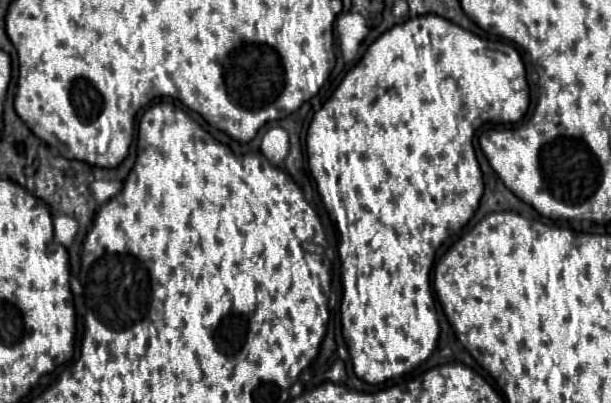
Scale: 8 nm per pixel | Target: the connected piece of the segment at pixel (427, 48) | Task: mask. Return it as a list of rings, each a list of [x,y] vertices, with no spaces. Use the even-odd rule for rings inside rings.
[[[418,16],[410,18],[404,24],[398,24],[384,32],[362,56],[362,60],[344,76],[338,90],[330,96],[330,100],[318,110],[310,122],[308,136],[306,136],[306,150],[308,150],[308,166],[316,180],[318,194],[326,206],[328,216],[332,218],[334,232],[340,232],[343,237],[339,242],[338,253],[341,260],[342,286],[342,334],[350,350],[350,358],[354,364],[354,372],[360,380],[368,384],[384,384],[392,378],[400,378],[414,368],[418,368],[422,362],[426,362],[432,352],[438,348],[438,318],[434,308],[434,296],[432,296],[430,270],[434,266],[436,250],[448,240],[450,234],[456,234],[460,228],[464,228],[474,212],[478,210],[480,198],[484,194],[484,180],[482,172],[472,148],[474,132],[486,124],[514,124],[522,120],[530,106],[530,92],[526,82],[526,70],[522,64],[520,54],[512,44],[506,42],[490,42],[484,40],[458,24],[440,18],[440,16]]]

